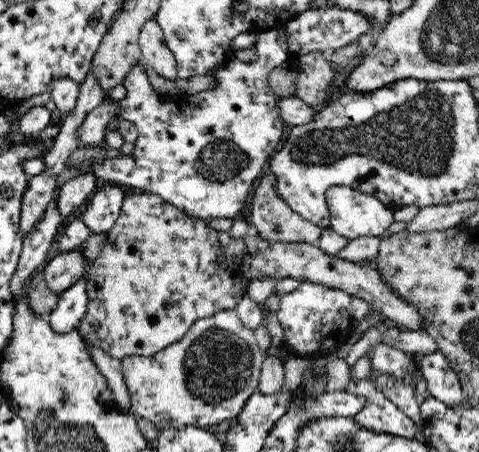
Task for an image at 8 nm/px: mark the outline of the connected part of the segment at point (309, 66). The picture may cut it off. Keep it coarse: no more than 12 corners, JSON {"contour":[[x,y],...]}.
{"contour":[[326,54],[287,60],[296,96],[313,108],[327,99],[335,67]]}

